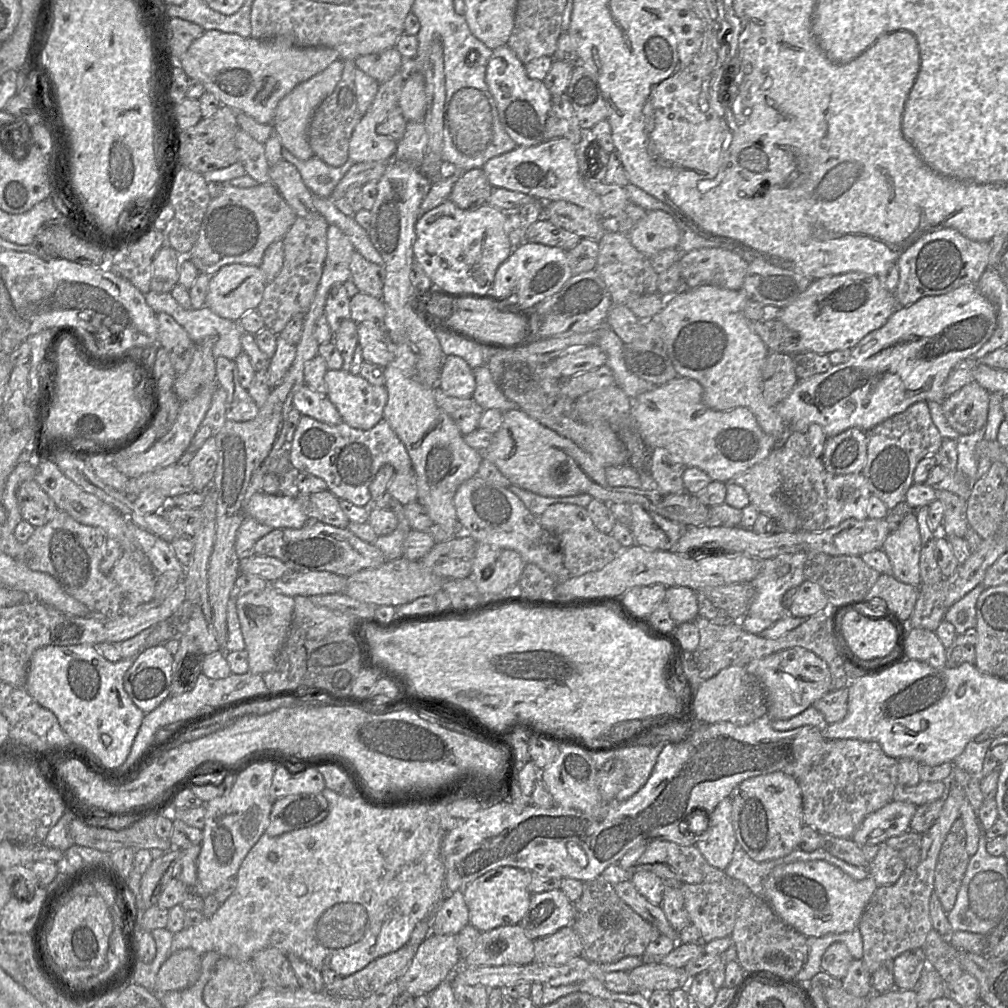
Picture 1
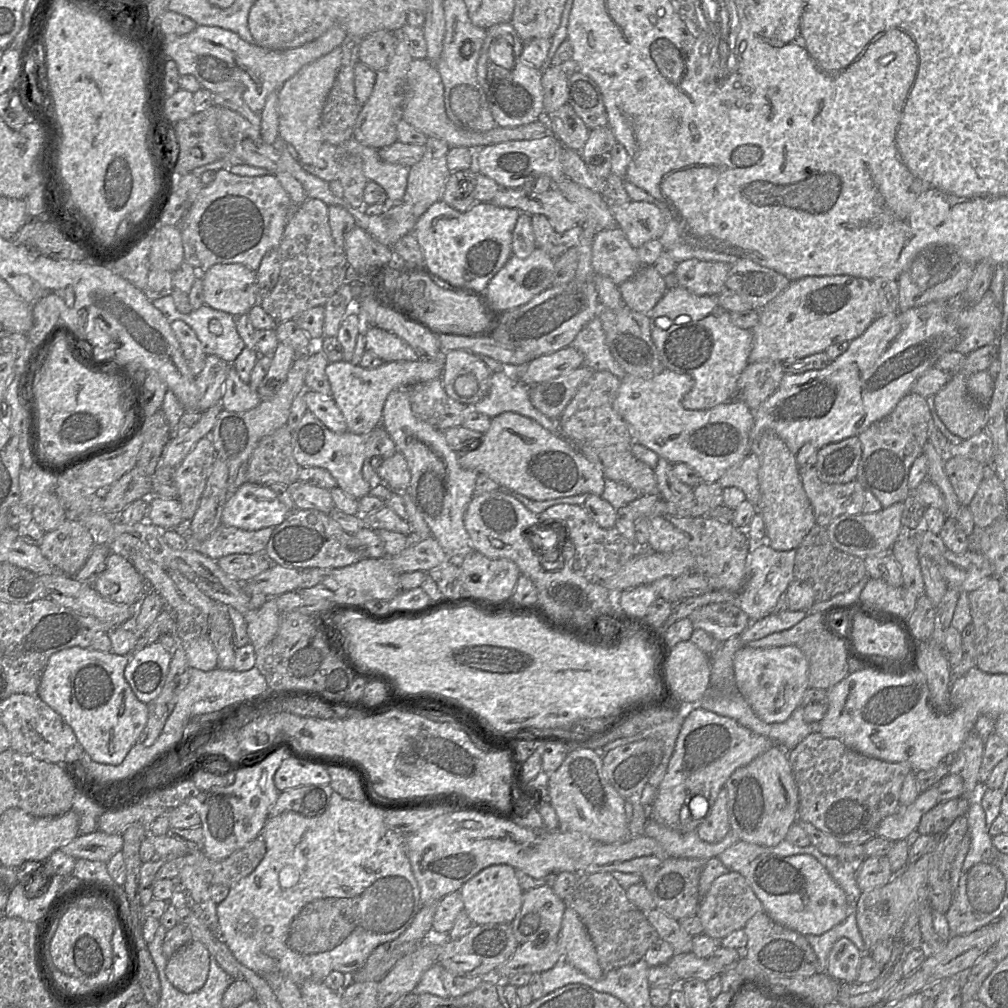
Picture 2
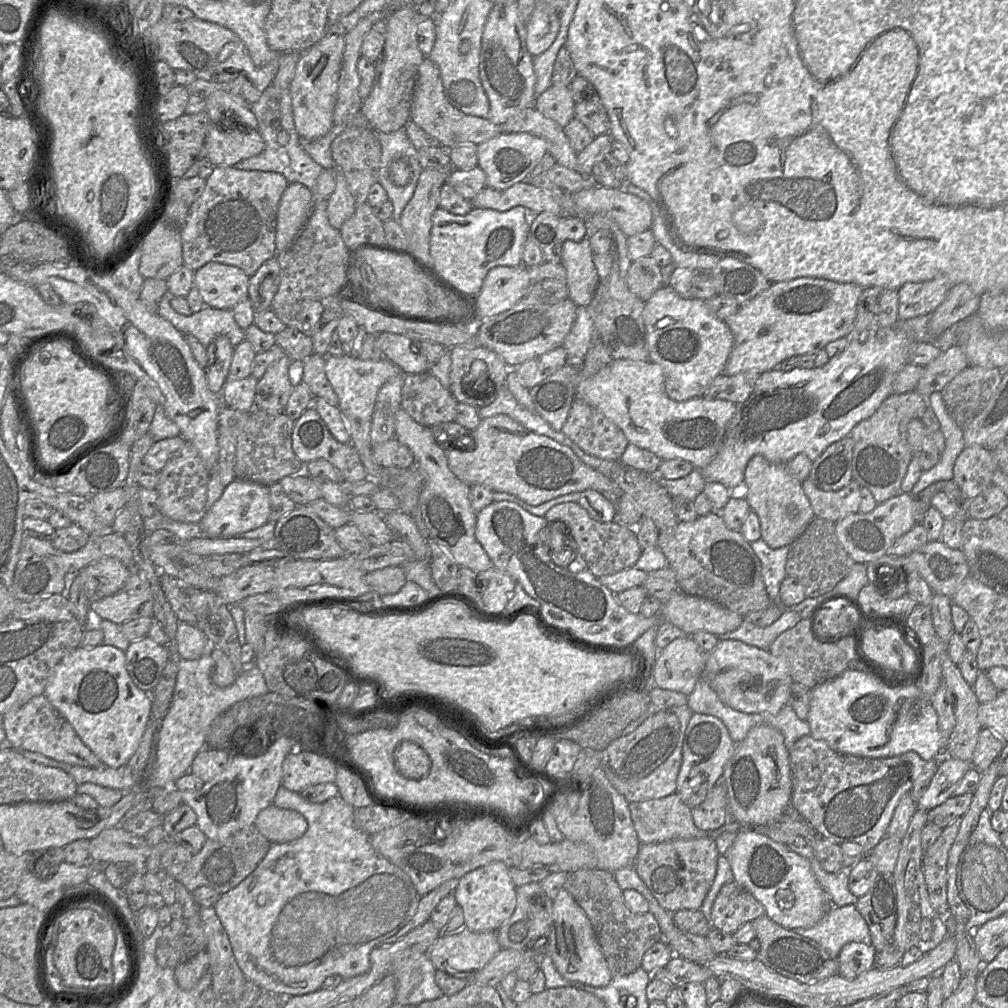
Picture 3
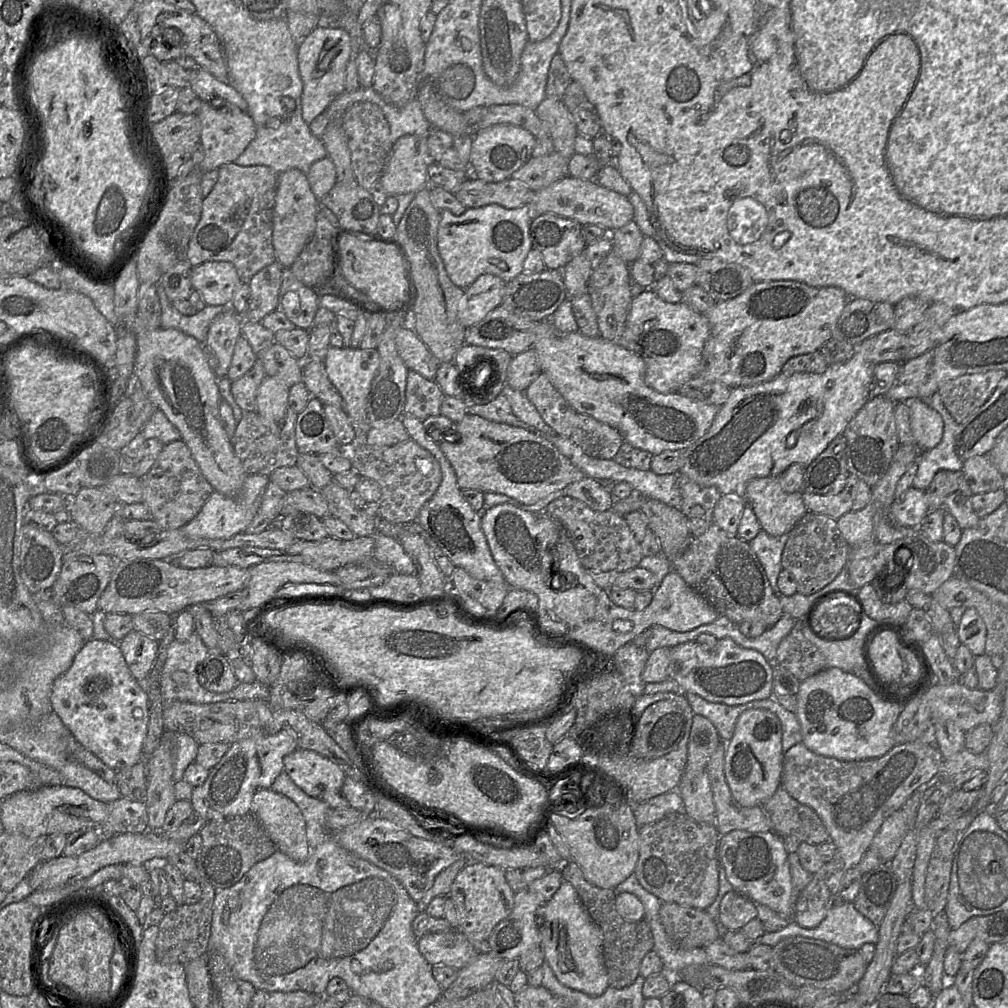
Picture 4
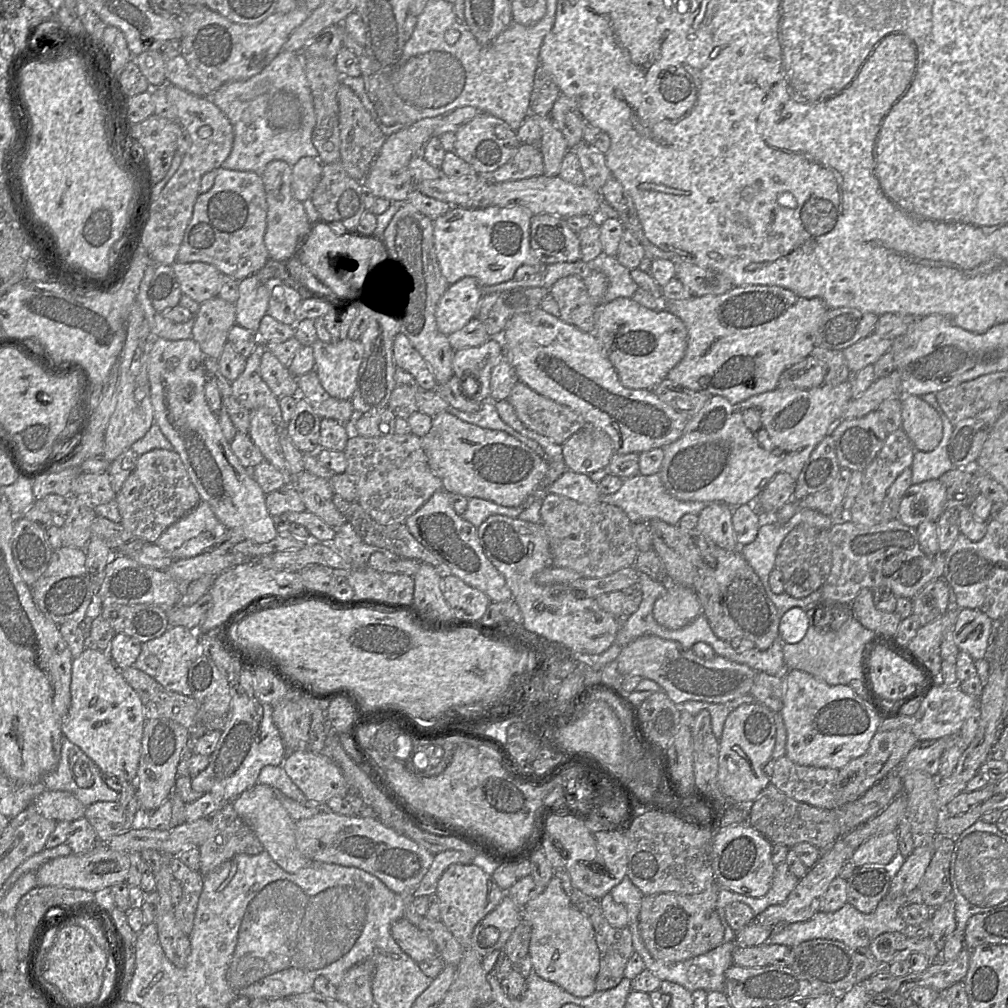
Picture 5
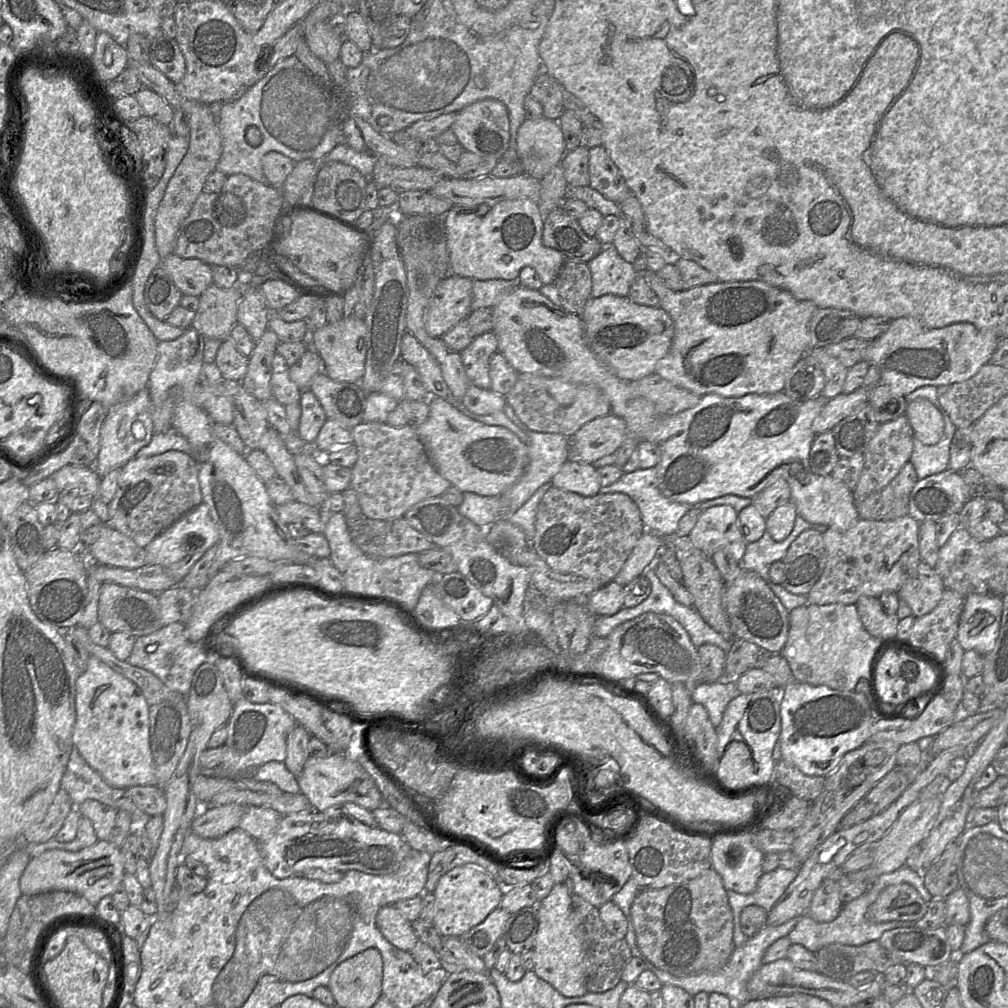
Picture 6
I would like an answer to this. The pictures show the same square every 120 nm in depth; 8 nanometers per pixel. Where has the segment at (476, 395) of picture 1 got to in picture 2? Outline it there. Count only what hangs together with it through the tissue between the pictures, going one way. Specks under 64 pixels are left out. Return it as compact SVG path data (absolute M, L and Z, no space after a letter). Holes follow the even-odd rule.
M506 367L493 372L488 394L474 405L474 409L490 418L504 412L515 412L528 417L550 432L561 436L559 421L550 419L531 403L529 387Z

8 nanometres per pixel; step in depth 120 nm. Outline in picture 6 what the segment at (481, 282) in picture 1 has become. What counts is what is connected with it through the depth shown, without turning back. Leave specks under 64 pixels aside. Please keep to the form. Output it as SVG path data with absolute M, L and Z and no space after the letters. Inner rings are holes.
M528 198L504 200L495 204L481 204L475 207L453 205L445 214L447 250L452 273L471 280L518 281L520 271L524 267L531 267L538 273L543 285L552 285L566 259L559 251L543 245L543 218L538 202Z

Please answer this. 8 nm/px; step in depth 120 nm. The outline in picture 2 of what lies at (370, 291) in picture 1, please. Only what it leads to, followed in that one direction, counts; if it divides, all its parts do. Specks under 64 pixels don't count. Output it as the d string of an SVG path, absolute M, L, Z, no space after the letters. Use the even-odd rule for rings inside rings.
M355 226L346 237L344 252L351 271L359 276L371 267L385 267L392 257L391 248L358 226Z

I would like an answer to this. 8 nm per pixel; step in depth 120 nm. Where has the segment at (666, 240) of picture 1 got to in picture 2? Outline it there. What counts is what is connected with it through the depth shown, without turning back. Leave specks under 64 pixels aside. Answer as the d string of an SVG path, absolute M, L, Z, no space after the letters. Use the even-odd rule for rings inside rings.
M630 201L621 205L609 203L609 208L616 225L634 249L650 240L658 240L664 233L665 213L655 204Z

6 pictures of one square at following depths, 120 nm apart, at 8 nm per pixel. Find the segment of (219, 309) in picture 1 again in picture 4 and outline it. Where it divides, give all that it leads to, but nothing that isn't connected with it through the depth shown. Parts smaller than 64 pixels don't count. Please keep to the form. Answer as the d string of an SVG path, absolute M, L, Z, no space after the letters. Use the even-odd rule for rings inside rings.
M206 261L191 267L191 283L206 305L229 306L241 277L234 265L226 261Z

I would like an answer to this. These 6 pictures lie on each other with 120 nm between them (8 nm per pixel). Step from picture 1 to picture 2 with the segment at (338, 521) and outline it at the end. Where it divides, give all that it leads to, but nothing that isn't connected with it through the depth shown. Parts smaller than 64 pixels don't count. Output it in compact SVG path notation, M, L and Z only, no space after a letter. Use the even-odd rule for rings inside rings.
M296 480L288 486L296 509L315 509L329 514L334 508L330 490Z

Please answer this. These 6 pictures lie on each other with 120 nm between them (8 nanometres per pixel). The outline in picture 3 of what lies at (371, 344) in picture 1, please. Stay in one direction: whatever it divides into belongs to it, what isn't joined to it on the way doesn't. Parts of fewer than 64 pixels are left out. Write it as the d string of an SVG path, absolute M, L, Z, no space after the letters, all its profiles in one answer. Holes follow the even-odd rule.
M394 333L377 335L383 357L394 363L403 374L421 374L428 372L428 362L416 342Z

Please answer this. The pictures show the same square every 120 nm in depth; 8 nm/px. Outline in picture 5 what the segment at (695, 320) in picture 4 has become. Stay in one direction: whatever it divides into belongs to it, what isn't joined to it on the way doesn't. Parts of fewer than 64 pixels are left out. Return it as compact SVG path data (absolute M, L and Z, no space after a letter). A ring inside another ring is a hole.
M632 298L602 303L594 312L594 334L614 366L620 382L631 389L653 390L684 357L688 333L671 312L648 309Z

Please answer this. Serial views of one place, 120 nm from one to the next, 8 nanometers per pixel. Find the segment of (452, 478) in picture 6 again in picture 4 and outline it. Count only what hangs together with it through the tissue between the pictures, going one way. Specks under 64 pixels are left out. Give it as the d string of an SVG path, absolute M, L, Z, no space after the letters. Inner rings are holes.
M467 413L455 424L457 441L437 443L455 471L461 490L504 494L531 505L549 494L586 477L549 441L531 431Z

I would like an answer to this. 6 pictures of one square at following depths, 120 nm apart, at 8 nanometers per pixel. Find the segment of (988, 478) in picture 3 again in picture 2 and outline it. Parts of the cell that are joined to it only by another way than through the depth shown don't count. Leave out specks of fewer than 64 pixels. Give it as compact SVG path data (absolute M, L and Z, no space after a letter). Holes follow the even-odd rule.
M953 456L945 462L945 471L961 506L968 506L984 479L980 462Z

